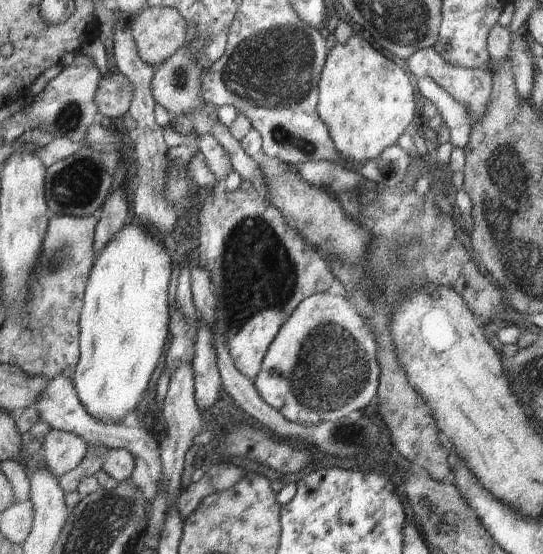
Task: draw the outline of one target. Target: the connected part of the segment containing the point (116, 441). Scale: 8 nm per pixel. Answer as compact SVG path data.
M56 376L51 379L45 392L39 396L39 402L35 407L39 410L39 419L43 420L45 424L53 429L79 434L88 446L107 446L109 449L123 448L131 452L135 458L143 458L148 466L148 474L156 482L159 490L161 480L163 480L163 470L158 452L159 444L155 438L141 426L137 428L132 423L107 423L93 418L79 400L72 379L67 378L67 376Z

